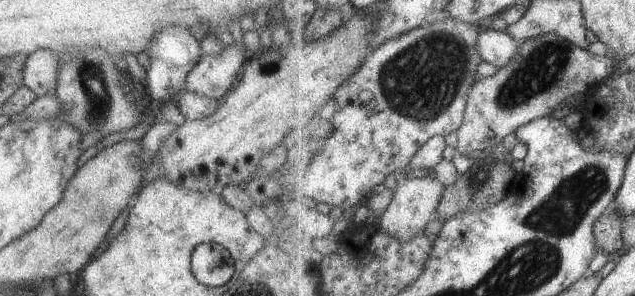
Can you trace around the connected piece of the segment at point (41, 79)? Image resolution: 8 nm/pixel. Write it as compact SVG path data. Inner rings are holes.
M37 49L27 55L22 69L22 83L36 96L55 95L60 55L47 49Z

